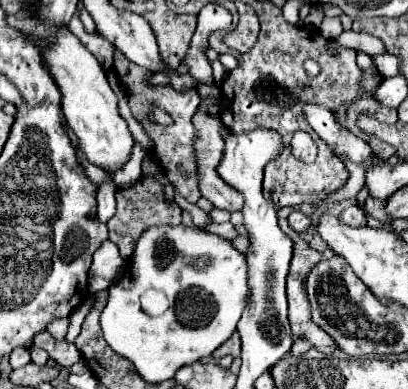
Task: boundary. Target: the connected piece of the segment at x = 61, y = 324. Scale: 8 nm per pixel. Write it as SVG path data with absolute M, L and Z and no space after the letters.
M68 317L60 318L49 323L47 330L55 339L64 340L68 332L69 324Z

